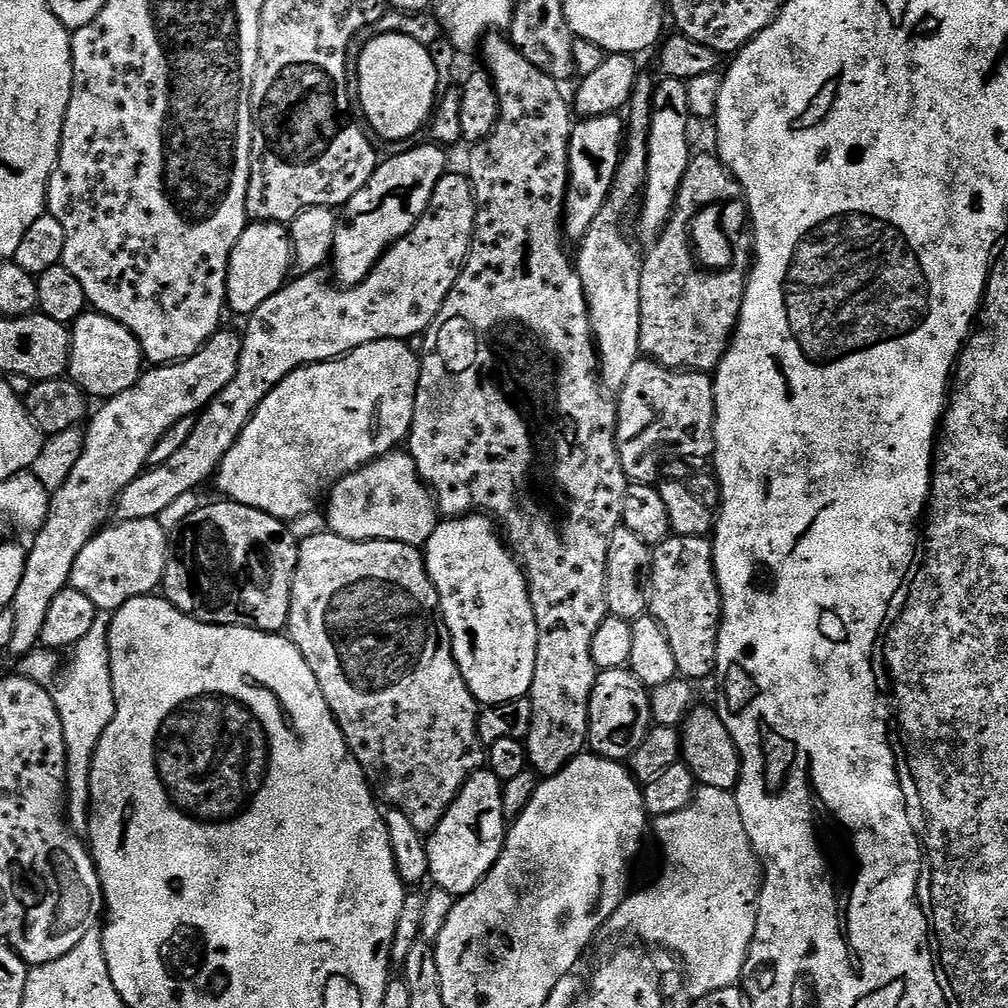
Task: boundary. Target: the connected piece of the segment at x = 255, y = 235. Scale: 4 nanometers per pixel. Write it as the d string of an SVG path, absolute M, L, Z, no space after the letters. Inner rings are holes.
M253 221L245 228L242 237L236 243L237 251L230 254L228 263L227 307L238 315L251 316L266 298L270 298L290 279L294 268L291 252L282 252L282 245L292 244L291 231L283 224ZM245 248L248 252L243 252ZM273 248L273 252L268 252Z

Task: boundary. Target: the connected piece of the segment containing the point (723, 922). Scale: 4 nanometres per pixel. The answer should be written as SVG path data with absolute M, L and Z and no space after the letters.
M703 786L695 790L696 800L690 801L685 808L655 817L654 832L656 828L656 836L664 847L664 860L668 865L653 888L645 892L633 891L624 899L610 924L616 928L633 928L648 939L645 941L675 952L686 973L691 995L698 997L741 983L756 929L756 910L760 907L762 861L746 834L746 826L742 826L742 814L738 814L735 795Z

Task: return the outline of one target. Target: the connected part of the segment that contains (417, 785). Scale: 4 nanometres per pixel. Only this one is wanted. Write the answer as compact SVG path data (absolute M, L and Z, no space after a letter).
M325 530L322 534L314 534L314 538L299 541L299 545L300 553L292 583L286 635L302 654L302 658L306 658L306 666L314 670L314 678L318 678L318 686L322 686L322 694L336 716L336 725L342 730L348 749L360 763L360 768L364 771L364 779L371 784L373 793L388 808L402 810L402 814L410 818L410 823L418 831L430 834L436 829L438 822L442 822L446 810L456 800L456 795L460 793L464 783L475 772L481 771L486 760L486 748L481 744L478 734L481 705L476 703L470 686L466 686L466 678L462 678L462 670L452 653L452 640L448 636L447 628L444 627L443 619L438 615L440 595L437 594L434 582L424 565L423 551L402 542L342 538L330 530Z

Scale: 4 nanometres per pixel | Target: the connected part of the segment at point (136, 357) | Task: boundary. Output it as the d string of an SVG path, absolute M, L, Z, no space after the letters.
M85 310L71 325L72 359L68 362L67 375L89 397L107 398L117 396L138 382L145 367L144 353L140 351L140 341L122 322L103 316L95 310Z

